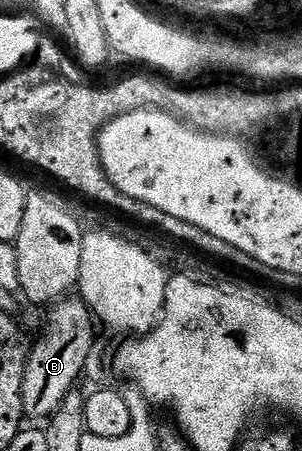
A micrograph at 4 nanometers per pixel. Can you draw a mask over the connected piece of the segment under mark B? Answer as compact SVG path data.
M66 296L59 302L52 303L48 311L49 323L45 326L45 338L32 343L29 360L25 363L23 380L23 408L25 418L43 418L49 420L60 408L64 398L78 384L85 374L87 360L95 352L98 323L93 311L80 297Z

